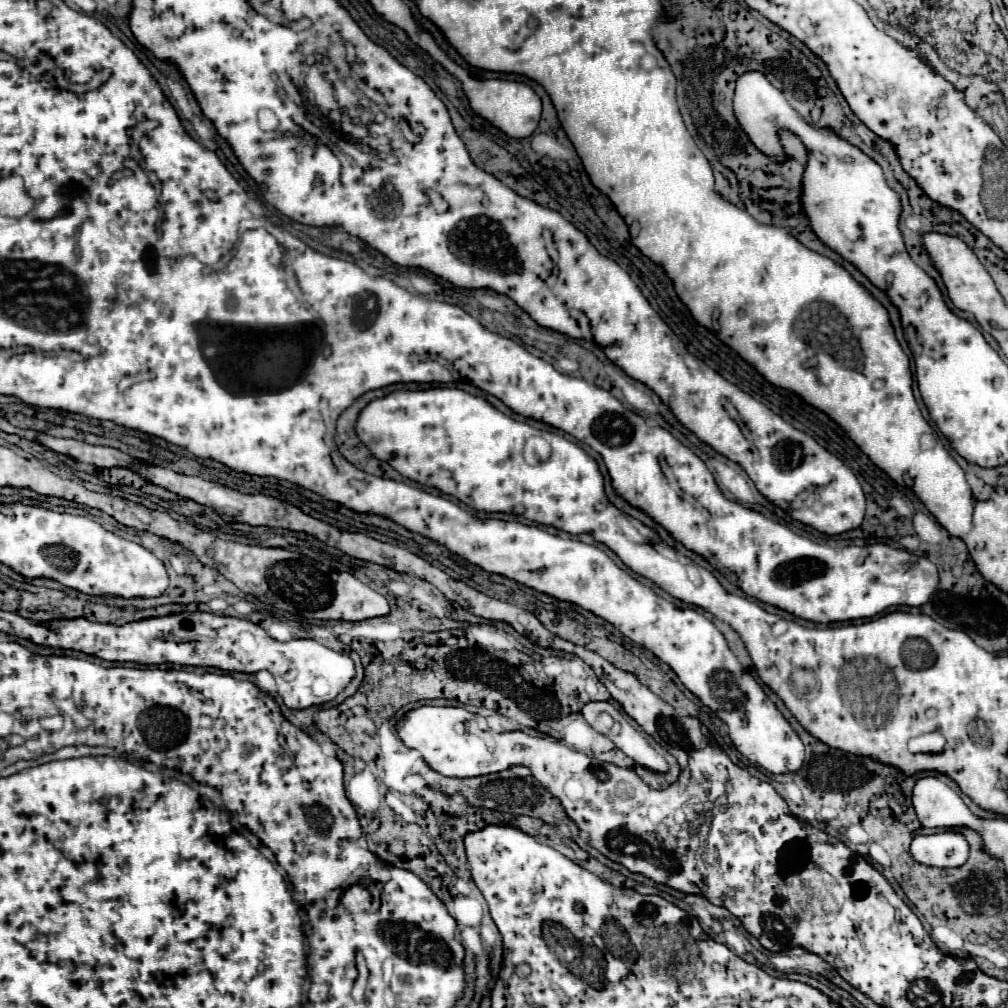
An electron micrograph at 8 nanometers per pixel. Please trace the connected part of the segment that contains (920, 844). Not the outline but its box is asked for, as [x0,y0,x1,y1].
[910,830,969,868]

